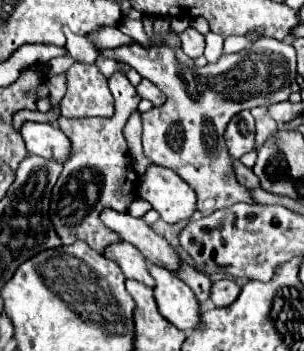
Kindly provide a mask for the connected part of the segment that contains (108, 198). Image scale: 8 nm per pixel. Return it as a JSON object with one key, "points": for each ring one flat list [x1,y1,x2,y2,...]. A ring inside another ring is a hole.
{"points":[[115,72,109,78,109,89,115,103,113,118,63,118,59,116,59,128,71,140,71,160,63,168,55,188,53,188,53,202,51,202,51,220,55,222,55,230,63,244,73,244,77,240,87,242,99,254,105,252,107,246,121,242,119,234,103,226,99,214,105,208,117,212,129,212,129,204,125,202,127,192,127,172,129,176,137,176,131,166,131,156,127,142,123,140,123,124,127,116,137,110,139,96,135,96,135,88,127,80,123,72]]}

